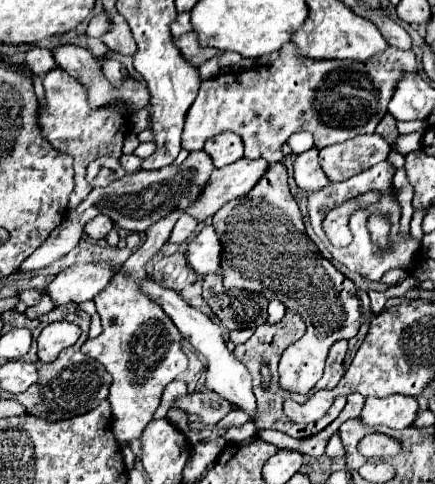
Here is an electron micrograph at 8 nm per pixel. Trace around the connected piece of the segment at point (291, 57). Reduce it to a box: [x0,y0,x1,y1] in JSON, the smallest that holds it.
[182,43,416,163]

